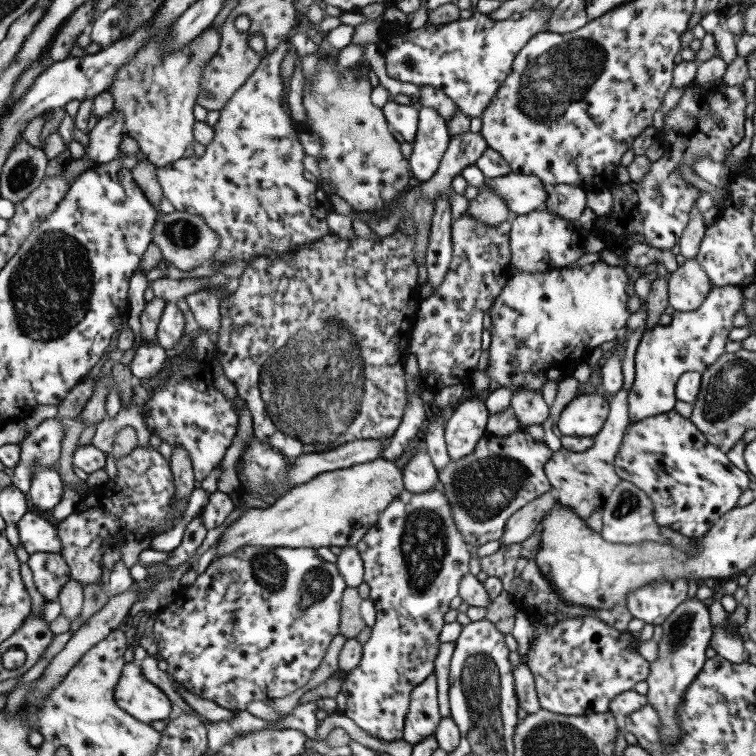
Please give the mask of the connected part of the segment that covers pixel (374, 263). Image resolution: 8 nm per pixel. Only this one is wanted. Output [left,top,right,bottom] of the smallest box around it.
[215,232,422,459]

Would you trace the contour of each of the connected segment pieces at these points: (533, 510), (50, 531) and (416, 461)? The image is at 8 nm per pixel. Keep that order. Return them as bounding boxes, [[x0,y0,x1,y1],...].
[[500,490,558,546],[17,509,62,554],[403,451,439,493]]

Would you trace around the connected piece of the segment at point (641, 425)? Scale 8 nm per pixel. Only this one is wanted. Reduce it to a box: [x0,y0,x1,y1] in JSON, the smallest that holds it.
[614,410,752,543]

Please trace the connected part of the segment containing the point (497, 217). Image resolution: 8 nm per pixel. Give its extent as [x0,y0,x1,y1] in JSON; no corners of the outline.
[466,185,510,226]

